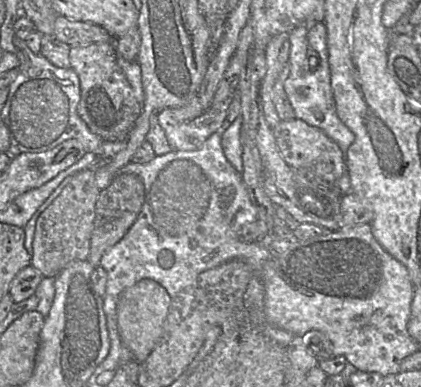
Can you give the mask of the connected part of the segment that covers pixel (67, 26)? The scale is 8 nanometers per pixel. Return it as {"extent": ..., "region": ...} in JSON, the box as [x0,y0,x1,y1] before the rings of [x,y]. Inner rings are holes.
{"extent":[52,16,115,46],"region":[[[64,16],[56,18],[52,39],[71,46],[88,46],[92,43],[113,43],[115,46],[114,38],[102,27]]]}

